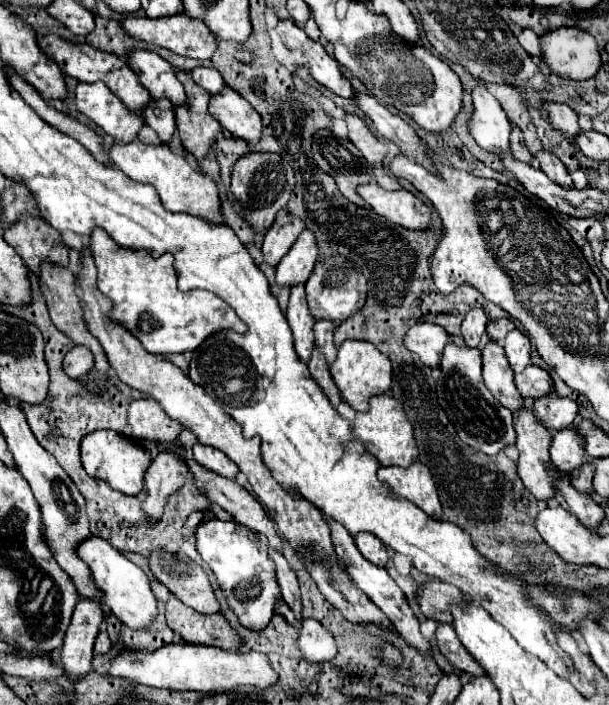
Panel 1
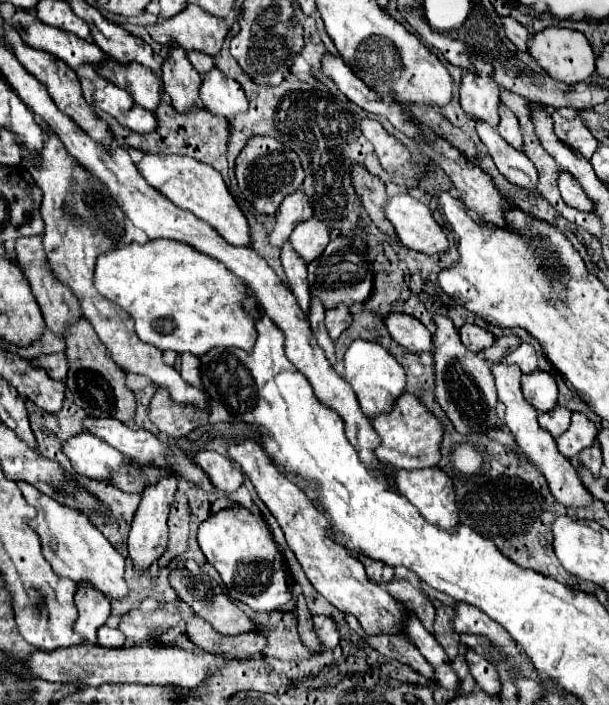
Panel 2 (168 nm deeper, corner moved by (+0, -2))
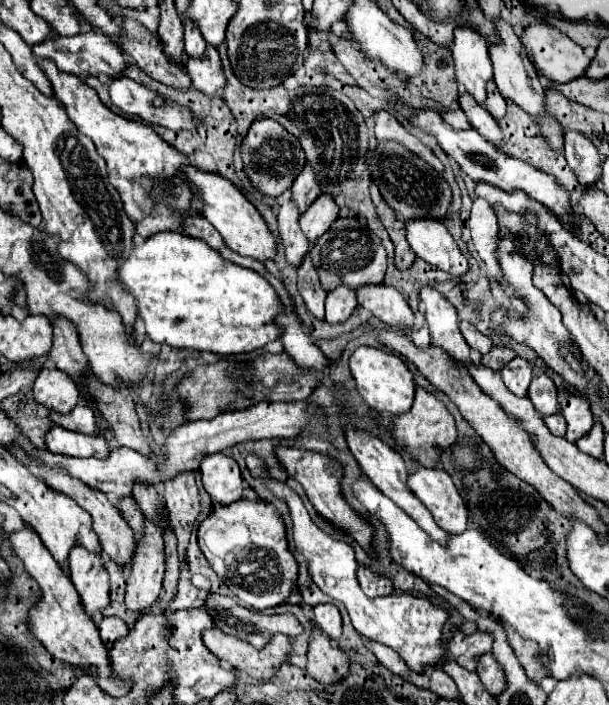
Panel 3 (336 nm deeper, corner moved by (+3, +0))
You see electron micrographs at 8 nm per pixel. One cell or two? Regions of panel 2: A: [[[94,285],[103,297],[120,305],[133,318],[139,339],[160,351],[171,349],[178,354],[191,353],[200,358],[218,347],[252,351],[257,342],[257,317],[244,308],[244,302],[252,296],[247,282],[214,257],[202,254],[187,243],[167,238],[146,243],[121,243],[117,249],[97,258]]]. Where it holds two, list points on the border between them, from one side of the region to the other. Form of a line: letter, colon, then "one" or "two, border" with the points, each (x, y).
A: one

